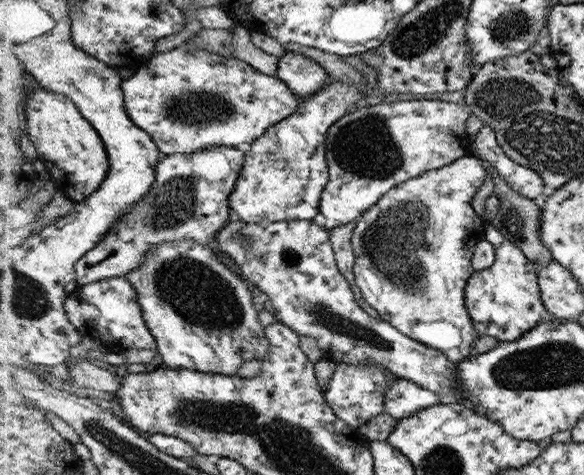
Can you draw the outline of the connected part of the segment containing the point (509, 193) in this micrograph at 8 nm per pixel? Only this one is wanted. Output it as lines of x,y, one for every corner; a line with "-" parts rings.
481,160
482,166
485,167
487,174
493,180
493,194
501,199
501,205
498,212
492,217
492,224
510,242
516,243
525,253
526,258
530,259
537,268
546,266
554,261
549,248
540,240
540,223
541,209
530,198
518,194
501,176
500,173
492,166
491,161

